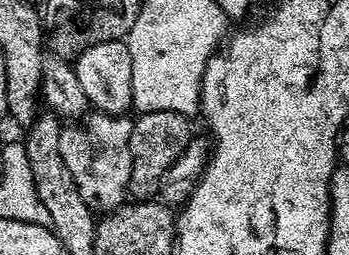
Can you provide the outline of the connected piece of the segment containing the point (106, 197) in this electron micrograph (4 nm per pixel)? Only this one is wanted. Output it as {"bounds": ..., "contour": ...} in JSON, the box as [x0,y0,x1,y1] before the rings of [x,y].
{"bounds":[59,111,133,211],"contour":[[[93,111],[80,123],[69,123],[59,135],[63,163],[79,187],[85,205],[94,211],[112,211],[126,204],[131,179],[131,131],[133,121],[125,115]]]}

